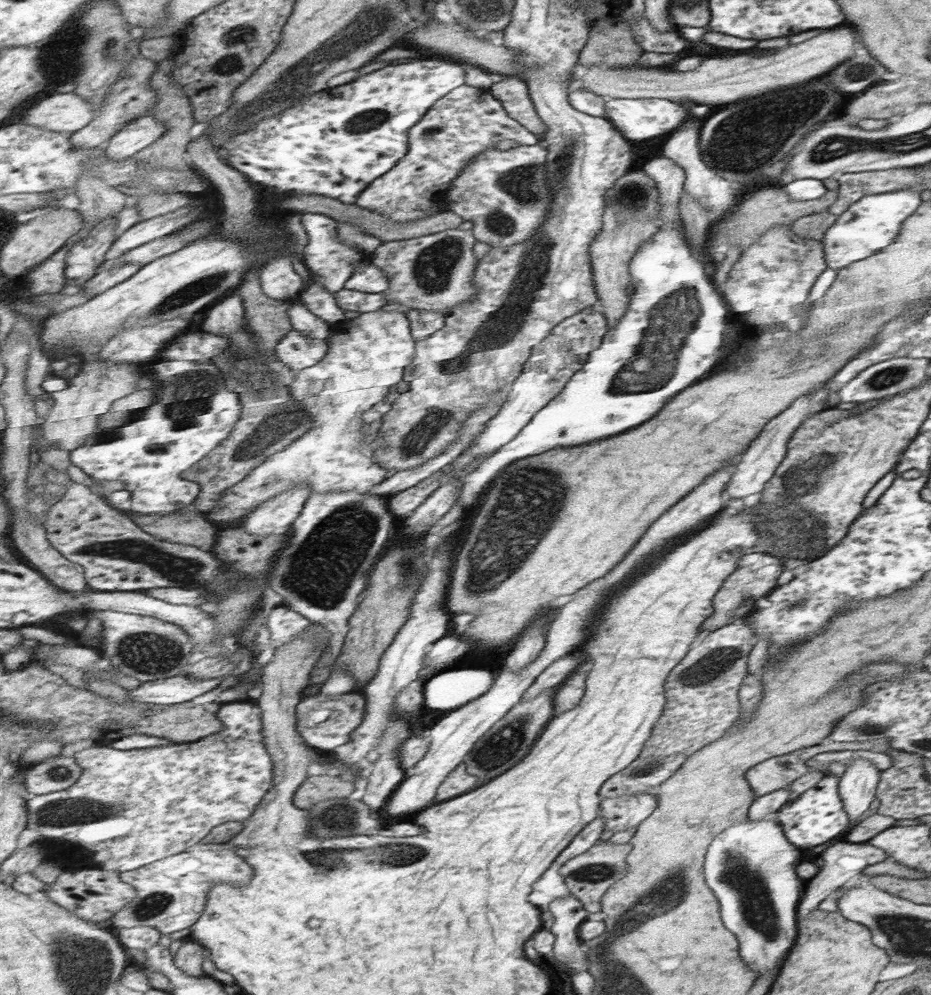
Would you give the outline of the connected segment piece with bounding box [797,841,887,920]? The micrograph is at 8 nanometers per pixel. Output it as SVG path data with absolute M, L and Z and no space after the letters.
M835 842L831 844L827 850L821 852L823 864L821 870L812 878L807 880L808 889L805 890L804 898L801 898L800 907L797 910L797 920L809 916L811 910L815 910L825 898L840 886L849 883L853 878L861 873L861 870L871 864L877 864L887 858L885 851L880 848L871 846L868 842L865 843L848 843Z

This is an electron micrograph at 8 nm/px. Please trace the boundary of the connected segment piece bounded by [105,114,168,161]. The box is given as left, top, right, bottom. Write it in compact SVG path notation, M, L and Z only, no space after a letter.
M149 114L128 122L110 142L105 145L105 154L112 159L124 161L157 142L168 131L168 126Z

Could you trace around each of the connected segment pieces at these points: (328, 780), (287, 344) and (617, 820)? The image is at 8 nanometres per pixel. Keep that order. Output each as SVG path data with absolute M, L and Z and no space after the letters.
M329 775L310 776L297 789L295 803L303 810L309 810L319 801L331 797L347 797L352 790L355 790L355 785L345 778L336 779Z
M293 329L281 340L279 352L286 365L300 371L319 364L329 350L329 341L307 338L300 330Z
M639 793L601 799L600 816L604 818L604 830L628 830L636 827L656 808L655 793Z

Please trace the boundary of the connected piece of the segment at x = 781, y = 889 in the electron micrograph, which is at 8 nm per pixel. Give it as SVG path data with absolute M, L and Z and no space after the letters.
M768 817L759 820L749 820L739 824L734 824L725 830L725 834L719 834L717 838L712 838L713 846L709 846L709 858L705 858L705 878L709 878L709 888L713 890L713 894L717 894L717 902L721 902L721 922L725 922L725 926L729 926L729 930L733 930L733 934L737 934L737 938L741 938L741 958L745 958L745 962L751 962L749 968L755 972L761 972L762 977L765 973L775 973L782 966L783 961L787 958L795 940L795 906L797 900L801 896L801 881L797 878L795 866L799 864L799 850L795 850L788 839L785 838L783 828L780 823L775 821L775 818Z

